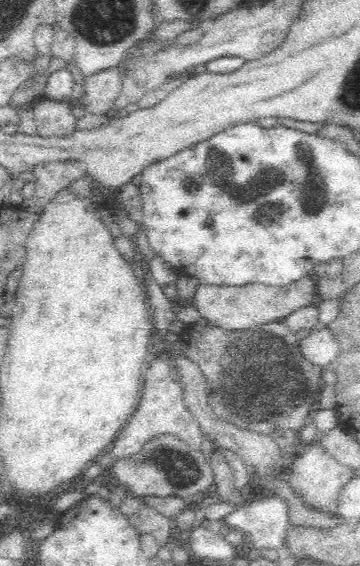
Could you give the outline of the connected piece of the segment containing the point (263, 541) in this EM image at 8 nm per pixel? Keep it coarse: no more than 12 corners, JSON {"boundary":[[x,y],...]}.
{"boundary":[[274,496],[241,505],[220,528],[280,550],[288,500]]}

